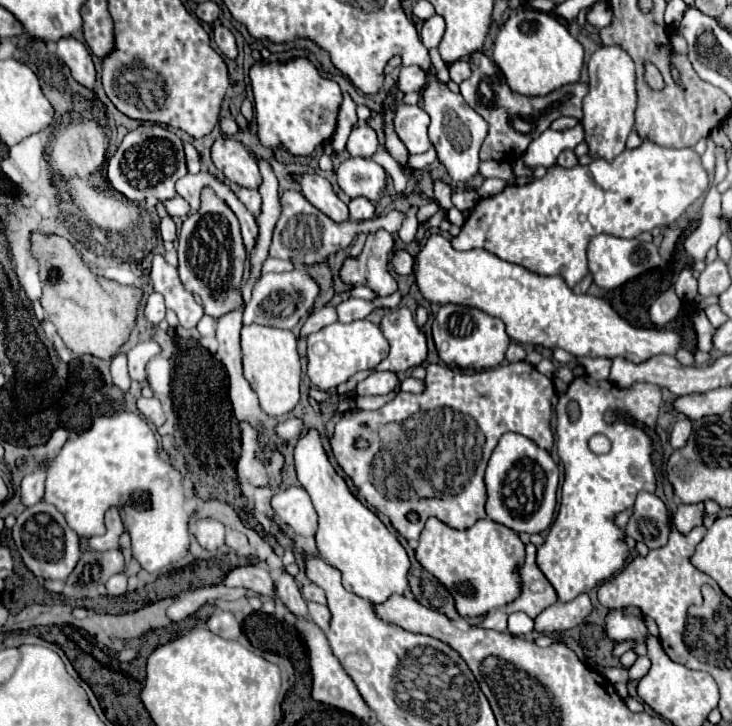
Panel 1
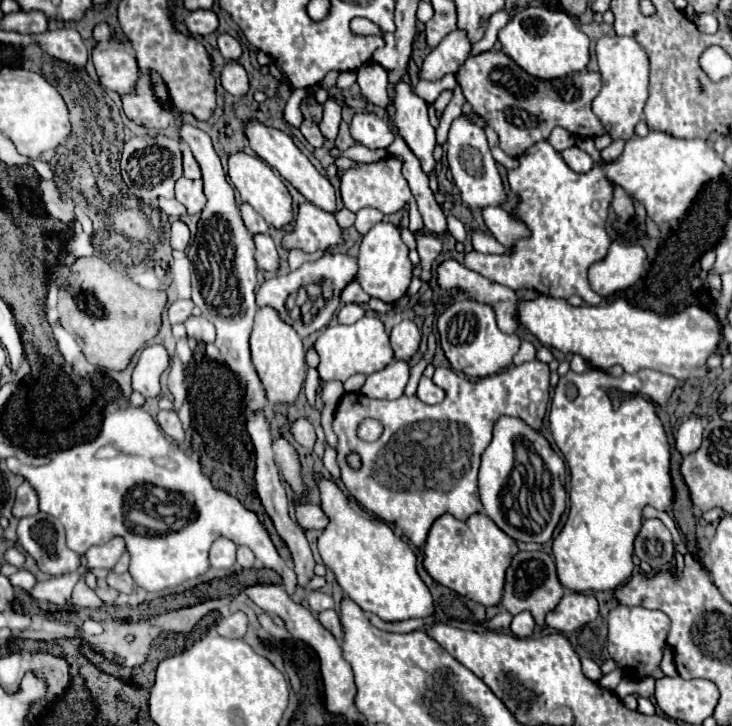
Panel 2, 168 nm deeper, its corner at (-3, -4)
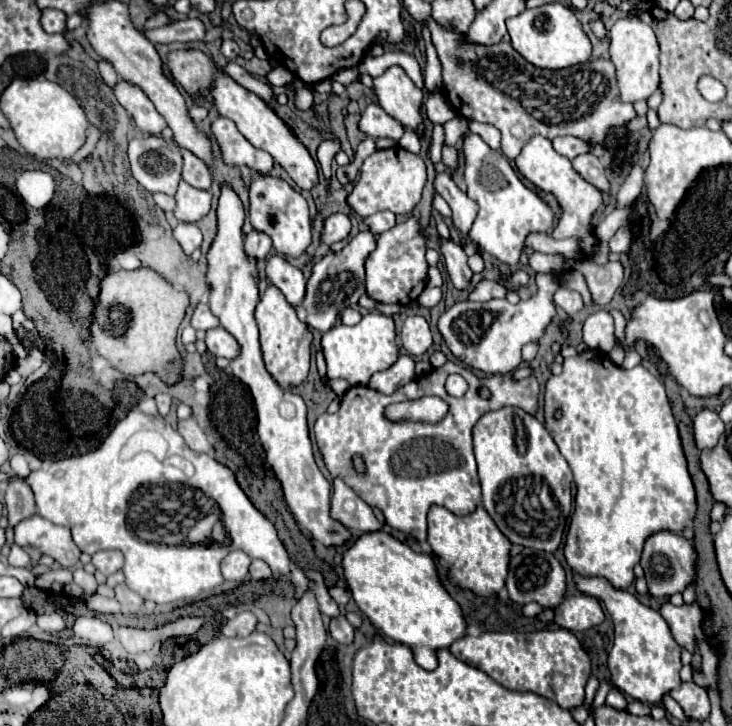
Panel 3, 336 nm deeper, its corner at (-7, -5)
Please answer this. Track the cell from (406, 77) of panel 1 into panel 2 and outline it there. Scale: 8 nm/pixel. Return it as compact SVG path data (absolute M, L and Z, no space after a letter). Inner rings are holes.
M456 29L448 33L438 47L424 59L420 69L420 77L428 81L436 81L446 73L456 73L456 69L470 57L472 43L464 29Z

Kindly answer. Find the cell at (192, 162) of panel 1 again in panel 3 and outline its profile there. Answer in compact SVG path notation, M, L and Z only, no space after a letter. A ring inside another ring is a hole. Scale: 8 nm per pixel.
M182 150L182 156L184 156L184 168L182 168L182 178L192 184L194 188L200 188L200 190L208 190L212 186L212 176L210 176L210 170L208 166L196 158L192 152L188 150Z

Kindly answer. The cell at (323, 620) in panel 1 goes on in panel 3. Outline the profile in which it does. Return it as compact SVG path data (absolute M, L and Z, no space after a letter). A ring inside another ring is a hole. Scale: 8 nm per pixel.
M336 616L330 620L330 634L334 640L338 640L340 644L350 644L354 640L354 628L352 624L346 620L346 616Z

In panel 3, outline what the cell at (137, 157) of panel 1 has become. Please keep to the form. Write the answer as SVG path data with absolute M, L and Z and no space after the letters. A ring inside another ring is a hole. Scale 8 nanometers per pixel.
M162 136L134 138L128 146L128 160L132 176L150 194L176 194L182 178L182 154L176 142L166 142Z

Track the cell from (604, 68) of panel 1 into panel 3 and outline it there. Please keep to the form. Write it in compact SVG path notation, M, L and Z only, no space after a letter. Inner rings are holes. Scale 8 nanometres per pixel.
M620 18L610 28L610 60L616 66L616 80L622 102L648 100L658 88L658 42L652 28L640 20Z

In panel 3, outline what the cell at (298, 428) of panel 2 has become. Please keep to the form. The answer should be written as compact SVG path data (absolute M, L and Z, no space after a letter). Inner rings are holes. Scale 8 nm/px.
M446 362L444 366L414 378L390 396L384 396L368 386L352 386L336 414L322 414L314 424L314 436L318 450L324 456L326 468L332 476L342 478L364 502L382 510L388 526L412 534L420 544L426 542L426 514L430 506L444 506L456 516L468 516L482 504L480 480L476 474L472 428L492 410L504 406L518 406L536 414L540 384L536 376L514 380L510 374L492 374L478 378L466 366ZM450 374L460 374L468 382L468 392L462 398L450 398L444 390L444 382ZM480 388L490 390L490 398L480 396ZM406 394L432 394L448 402L448 414L438 424L402 422L386 418L386 406L406 402ZM362 454L366 462L366 474L354 474L352 456ZM440 466L458 466L442 468Z

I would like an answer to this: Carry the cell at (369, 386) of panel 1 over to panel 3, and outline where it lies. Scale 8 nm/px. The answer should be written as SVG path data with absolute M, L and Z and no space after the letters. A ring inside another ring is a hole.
M406 354L406 356L400 356L396 360L394 366L390 366L388 370L382 370L382 372L376 372L368 386L372 390L380 390L382 394L394 394L400 386L412 382L414 378L414 360Z

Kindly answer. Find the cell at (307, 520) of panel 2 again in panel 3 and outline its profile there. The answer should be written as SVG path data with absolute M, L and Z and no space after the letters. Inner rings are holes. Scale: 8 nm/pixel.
M334 478L334 482L340 484L334 484L334 498L330 504L332 520L348 526L348 530L352 530L354 534L378 530L380 522L372 514L372 508L340 478Z

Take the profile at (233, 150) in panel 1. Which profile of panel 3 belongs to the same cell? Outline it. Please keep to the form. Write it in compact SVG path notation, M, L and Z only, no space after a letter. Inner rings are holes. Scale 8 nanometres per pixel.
M258 174L250 182L250 220L252 226L260 232L266 232L278 254L282 256L300 256L308 244L312 242L312 230L310 230L310 216L308 216L308 204L296 192L288 182L284 182L278 176L272 174Z

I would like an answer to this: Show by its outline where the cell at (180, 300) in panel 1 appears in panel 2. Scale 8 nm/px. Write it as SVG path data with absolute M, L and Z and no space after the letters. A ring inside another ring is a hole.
M202 315L200 317L188 317L188 321L184 323L186 325L186 331L188 331L188 337L200 341L200 343L214 343L214 325L204 319Z

